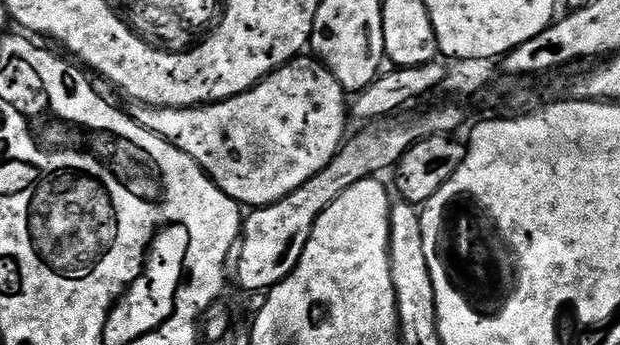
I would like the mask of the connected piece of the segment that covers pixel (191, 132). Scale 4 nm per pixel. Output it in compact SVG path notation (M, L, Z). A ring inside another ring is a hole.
M300 56L273 71L253 88L208 106L187 106L169 110L161 106L132 105L131 118L149 132L161 136L173 148L185 152L211 181L243 208L268 206L301 188L305 180L317 176L345 141L349 123L349 98L341 84L314 56Z

